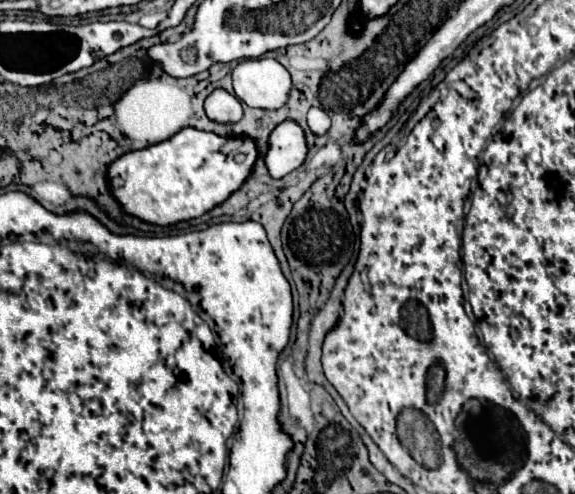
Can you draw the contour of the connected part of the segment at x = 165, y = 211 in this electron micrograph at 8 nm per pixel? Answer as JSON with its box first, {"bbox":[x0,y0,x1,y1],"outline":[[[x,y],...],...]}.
{"bbox":[107,128,257,226],"outline":[[[183,128],[175,136],[163,140],[163,142],[157,142],[143,150],[133,150],[133,152],[119,156],[115,162],[109,164],[107,178],[123,180],[123,184],[119,188],[111,188],[111,192],[125,214],[135,216],[147,224],[173,226],[177,222],[203,216],[211,208],[223,204],[235,190],[239,190],[239,186],[251,174],[255,158],[257,158],[257,148],[251,138],[241,138],[241,136],[223,138],[213,132]]]}

